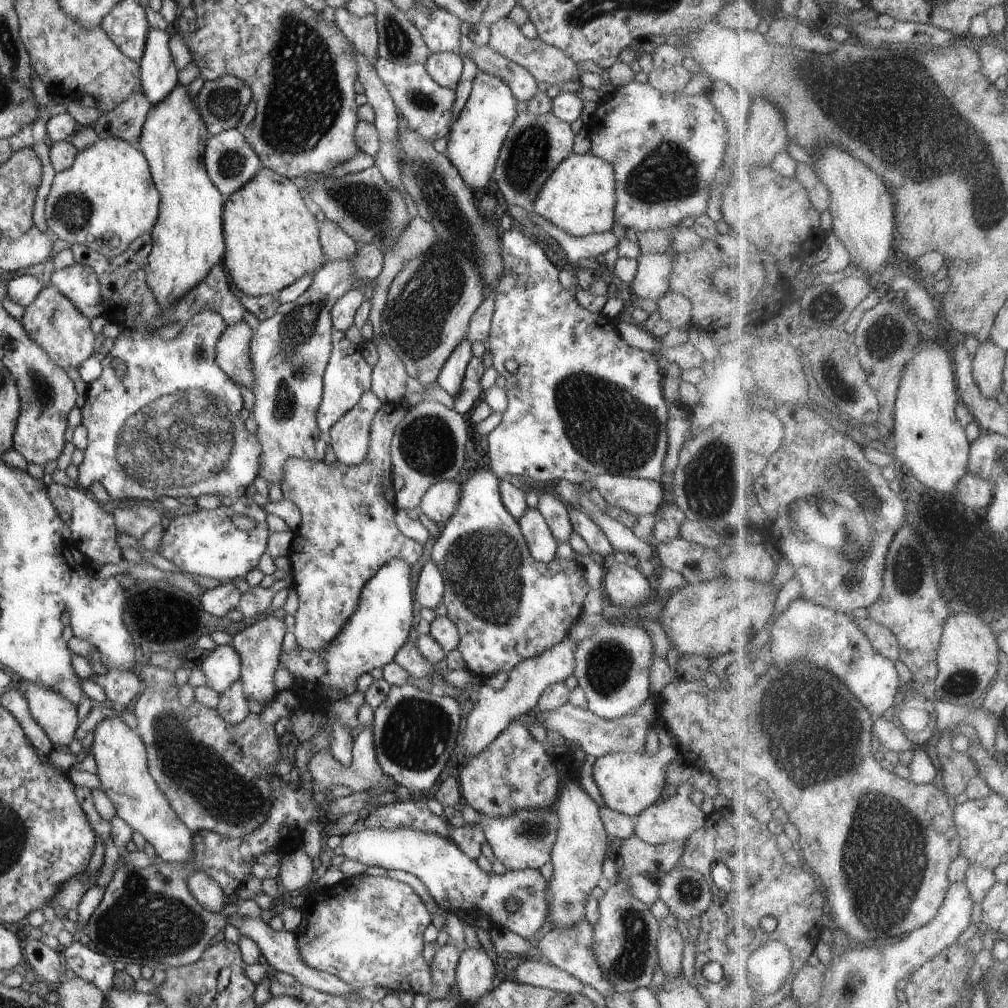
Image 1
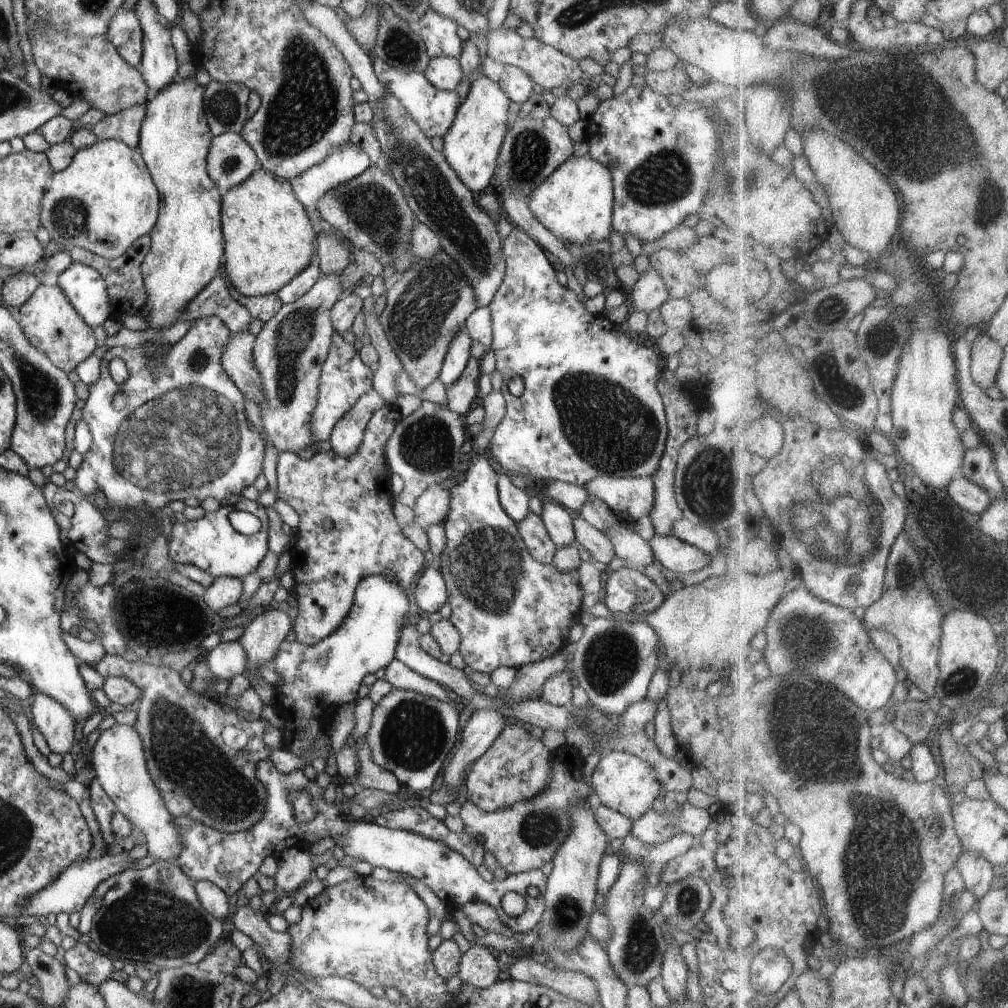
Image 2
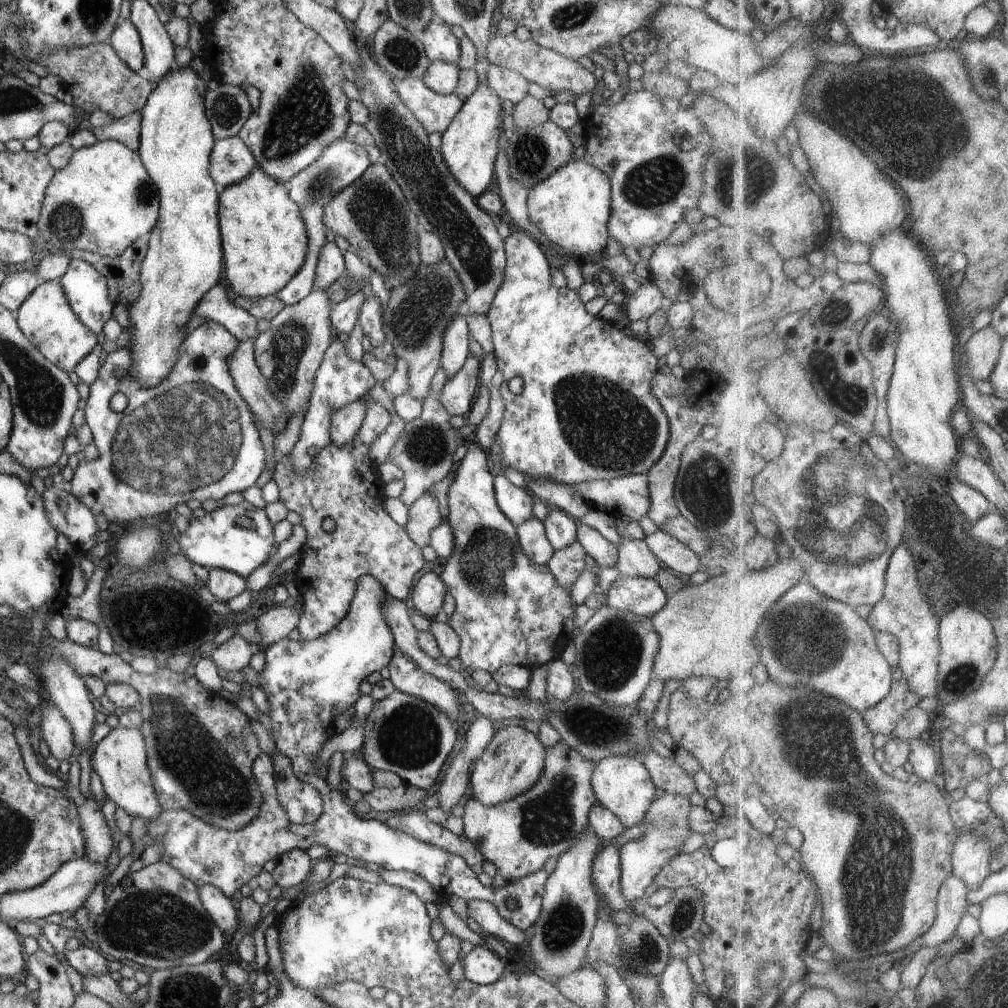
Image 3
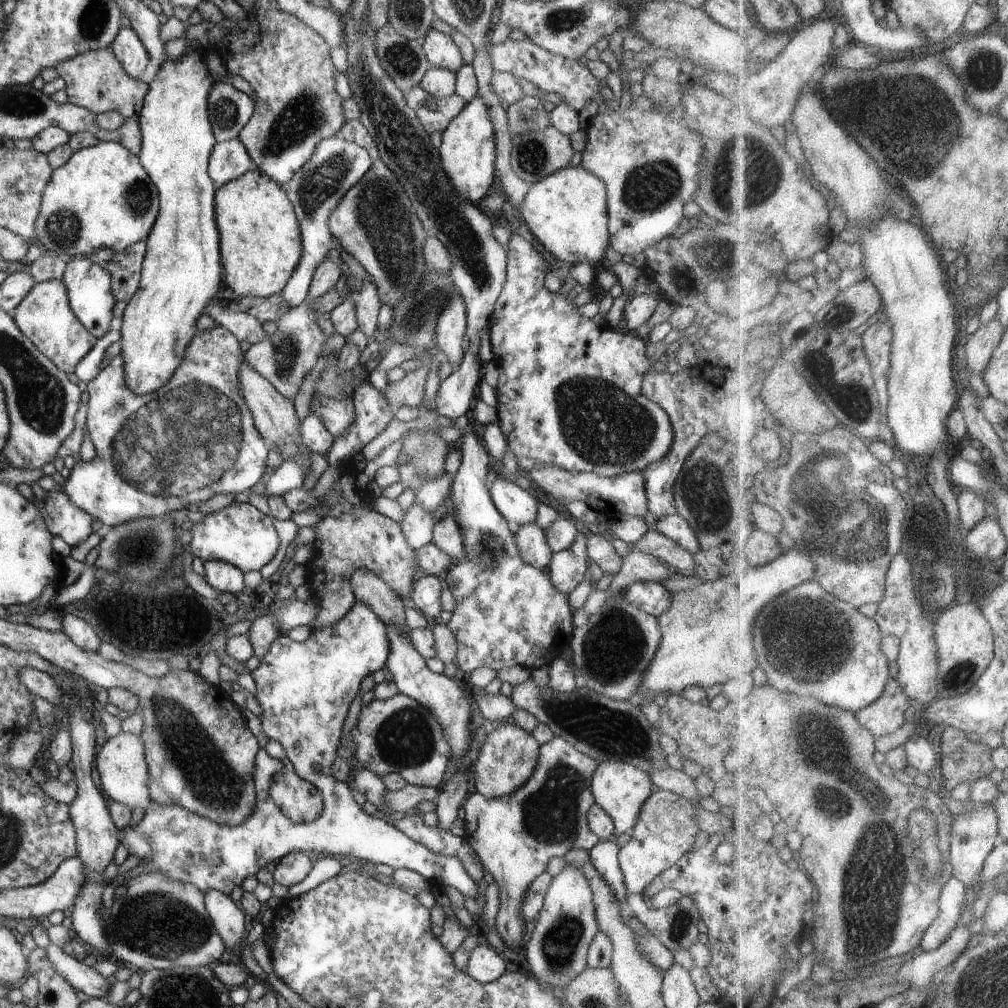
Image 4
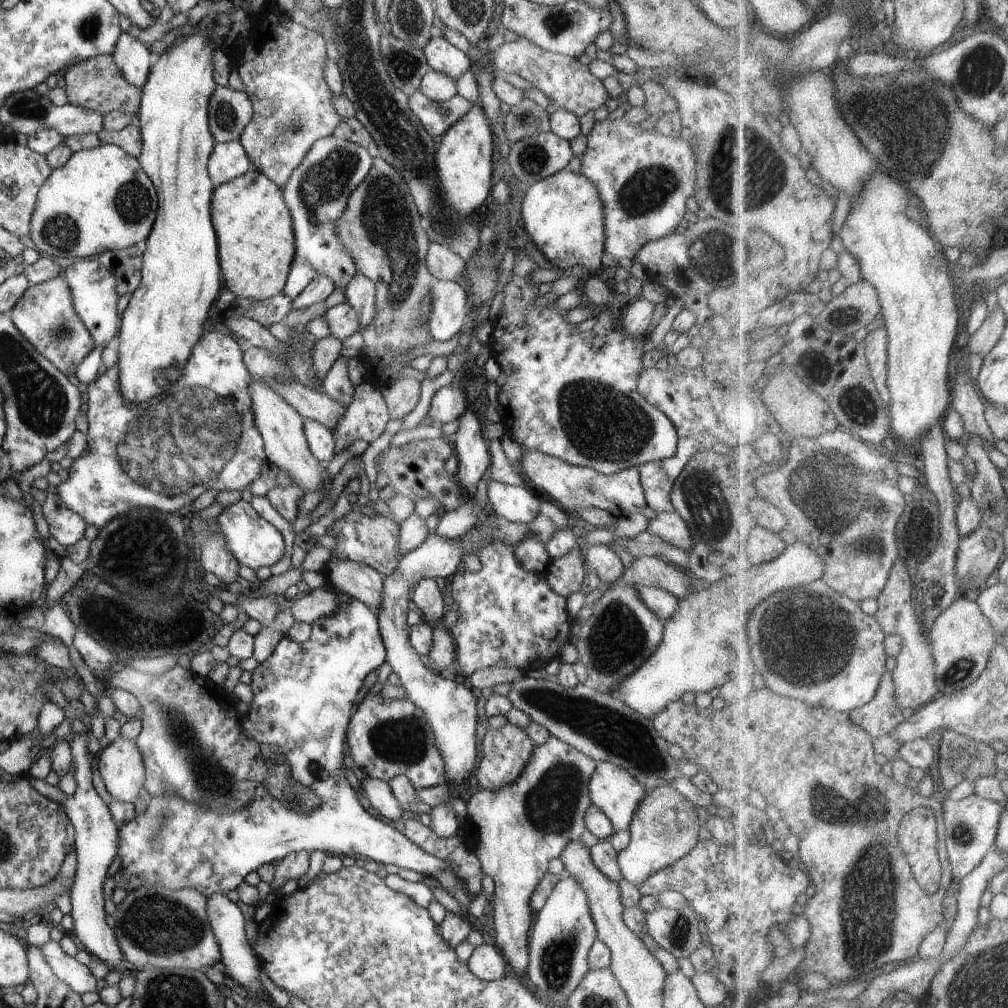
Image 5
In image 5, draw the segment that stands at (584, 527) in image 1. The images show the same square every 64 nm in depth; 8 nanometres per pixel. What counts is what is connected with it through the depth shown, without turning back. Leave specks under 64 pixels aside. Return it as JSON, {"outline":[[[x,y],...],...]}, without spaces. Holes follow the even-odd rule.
{"outline":[[[594,544],[584,550],[584,564],[588,573],[595,571],[601,583],[611,587],[624,572],[621,558],[607,544]]]}

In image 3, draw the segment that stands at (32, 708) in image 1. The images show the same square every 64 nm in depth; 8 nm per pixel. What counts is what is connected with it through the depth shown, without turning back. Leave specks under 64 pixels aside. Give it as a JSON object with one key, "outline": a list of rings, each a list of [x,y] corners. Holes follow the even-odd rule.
{"outline":[[[50,700],[42,701],[40,709],[40,732],[42,738],[50,749],[51,755],[60,763],[64,760],[74,759],[74,737],[68,719]]]}

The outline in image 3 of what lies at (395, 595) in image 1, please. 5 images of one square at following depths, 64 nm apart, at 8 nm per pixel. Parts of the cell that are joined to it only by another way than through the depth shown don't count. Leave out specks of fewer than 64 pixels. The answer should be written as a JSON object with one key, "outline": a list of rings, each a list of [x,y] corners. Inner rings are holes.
{"outline":[[[360,576],[348,614],[330,632],[314,640],[293,641],[289,637],[278,640],[277,644],[264,652],[266,668],[262,672],[255,672],[270,708],[268,717],[274,747],[291,760],[292,770],[300,782],[306,782],[320,792],[323,800],[322,816],[306,825],[288,820],[276,794],[274,772],[277,763],[262,752],[252,765],[254,780],[262,796],[260,812],[252,822],[240,830],[226,830],[196,818],[188,810],[162,810],[154,822],[146,822],[146,837],[143,839],[145,848],[152,846],[156,840],[162,840],[164,856],[160,862],[170,864],[196,886],[211,884],[231,899],[244,883],[254,882],[255,876],[263,871],[266,861],[276,862],[279,856],[290,850],[307,852],[314,845],[322,845],[333,857],[344,854],[362,862],[374,862],[388,870],[414,872],[430,884],[443,902],[447,902],[449,896],[460,896],[466,901],[491,902],[510,925],[520,931],[529,930],[542,915],[545,883],[549,878],[545,871],[532,872],[502,888],[484,886],[461,856],[420,842],[405,832],[390,828],[385,822],[366,820],[357,815],[354,805],[347,799],[344,783],[331,789],[328,778],[318,774],[321,764],[317,756],[326,742],[336,734],[337,716],[360,698],[360,682],[372,672],[387,666],[394,654],[395,636],[382,614],[388,594],[387,588],[376,578]],[[510,896],[520,904],[515,912],[510,911],[506,904]]]}

